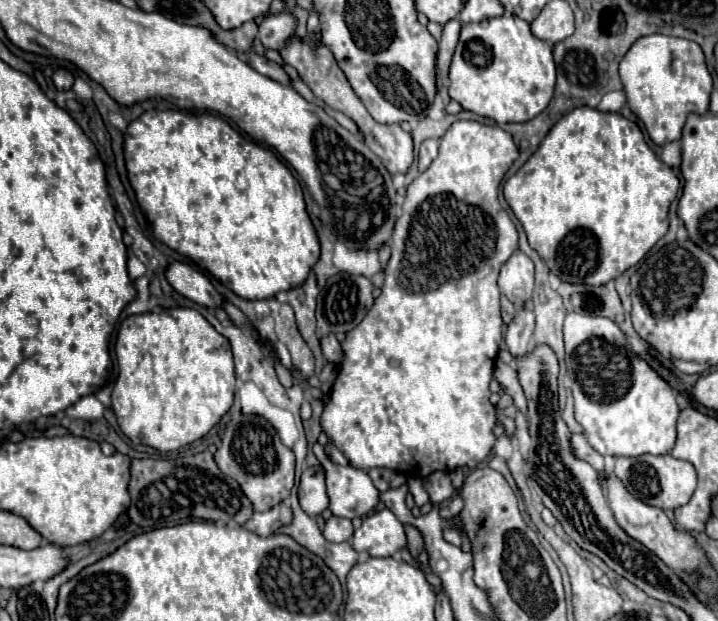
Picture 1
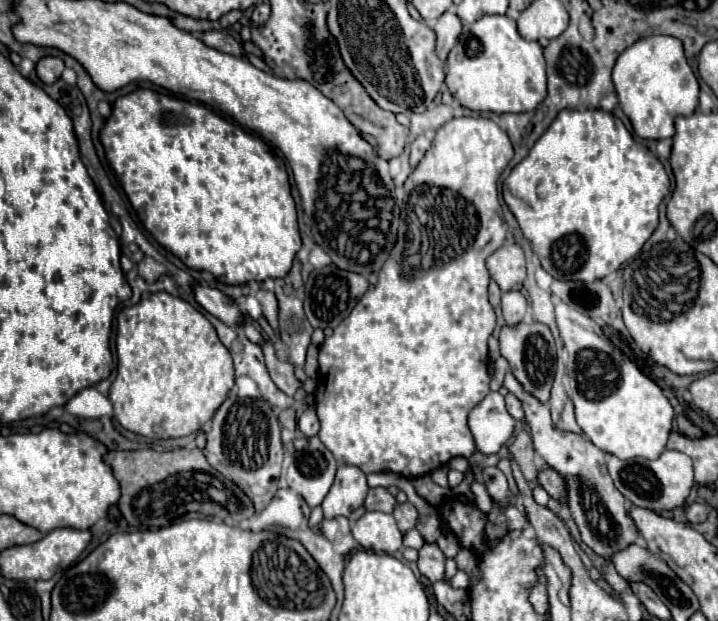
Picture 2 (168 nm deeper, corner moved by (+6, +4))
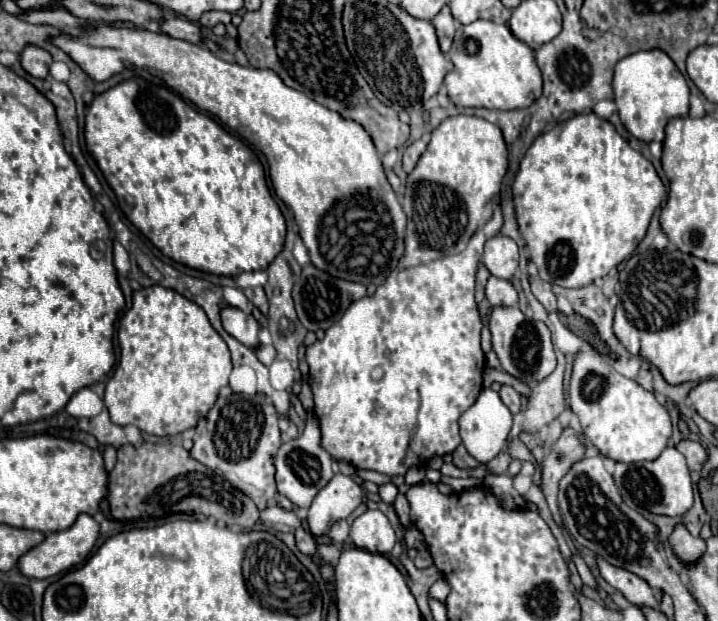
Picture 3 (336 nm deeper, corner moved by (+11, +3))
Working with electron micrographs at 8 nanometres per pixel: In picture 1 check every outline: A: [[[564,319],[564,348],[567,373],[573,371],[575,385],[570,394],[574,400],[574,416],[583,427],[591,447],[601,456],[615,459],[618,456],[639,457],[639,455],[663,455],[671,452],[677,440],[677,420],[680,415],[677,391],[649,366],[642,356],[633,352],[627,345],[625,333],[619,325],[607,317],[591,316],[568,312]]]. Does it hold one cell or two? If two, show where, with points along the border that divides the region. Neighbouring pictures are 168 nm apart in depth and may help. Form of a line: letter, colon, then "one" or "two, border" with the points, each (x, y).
A: one

